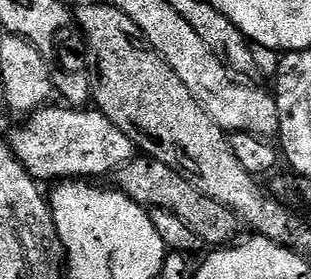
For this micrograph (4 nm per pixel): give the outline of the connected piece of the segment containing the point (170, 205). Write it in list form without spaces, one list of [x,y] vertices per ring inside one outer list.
[[[135,156],[129,163],[117,169],[116,178],[117,189],[134,202],[180,216],[180,220],[184,220],[184,224],[188,224],[188,228],[196,232],[199,243],[206,245],[207,242],[210,248],[225,248],[239,237],[240,219],[233,211],[224,208],[224,204],[204,196],[187,178],[180,176],[180,172],[168,168],[168,164],[160,164],[160,160]]]

